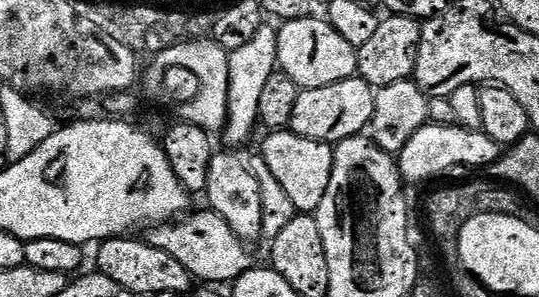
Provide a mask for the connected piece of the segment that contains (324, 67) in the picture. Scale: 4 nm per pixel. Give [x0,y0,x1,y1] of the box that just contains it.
[276,17,357,89]

